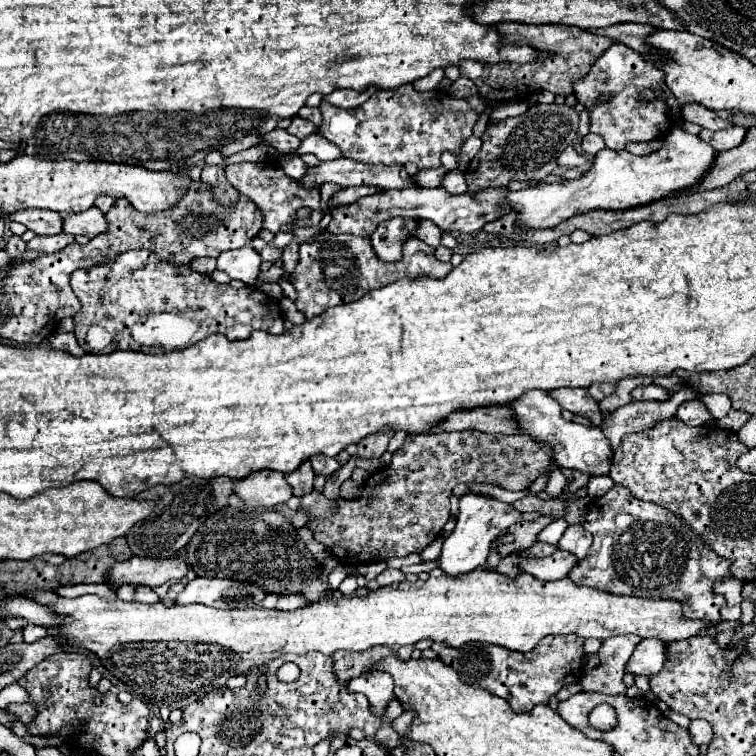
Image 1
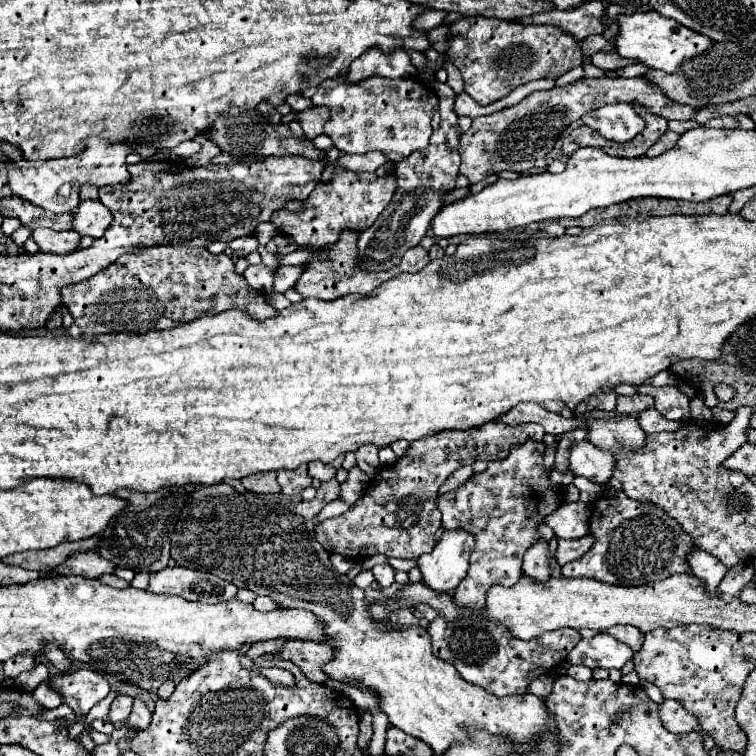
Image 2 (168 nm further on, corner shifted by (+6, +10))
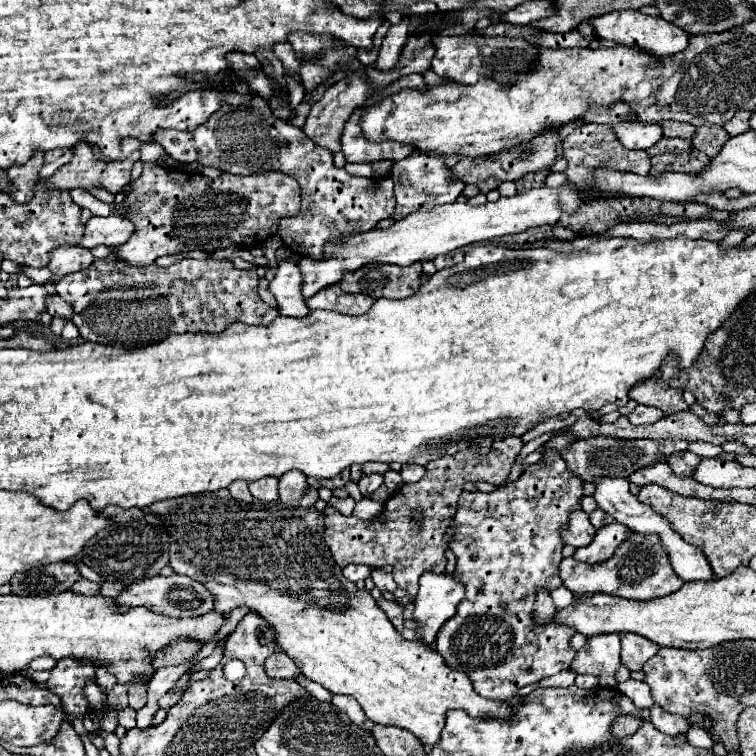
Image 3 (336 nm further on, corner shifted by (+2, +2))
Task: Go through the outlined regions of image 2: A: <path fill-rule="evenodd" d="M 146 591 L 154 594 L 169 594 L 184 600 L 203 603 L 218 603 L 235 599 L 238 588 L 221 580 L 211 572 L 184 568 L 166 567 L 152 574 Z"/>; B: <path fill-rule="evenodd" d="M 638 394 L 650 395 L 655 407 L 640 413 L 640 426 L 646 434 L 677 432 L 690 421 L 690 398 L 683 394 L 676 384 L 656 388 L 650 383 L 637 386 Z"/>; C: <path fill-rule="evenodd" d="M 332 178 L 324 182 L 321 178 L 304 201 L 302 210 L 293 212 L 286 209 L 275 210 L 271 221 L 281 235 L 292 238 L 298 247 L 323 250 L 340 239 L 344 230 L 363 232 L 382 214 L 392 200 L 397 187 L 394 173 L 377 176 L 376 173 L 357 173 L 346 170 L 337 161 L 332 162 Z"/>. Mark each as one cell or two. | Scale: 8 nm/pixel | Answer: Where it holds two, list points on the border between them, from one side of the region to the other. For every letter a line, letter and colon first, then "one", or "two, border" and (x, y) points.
A: one
B: two, border (655, 406), (665, 417), (685, 422)
C: one

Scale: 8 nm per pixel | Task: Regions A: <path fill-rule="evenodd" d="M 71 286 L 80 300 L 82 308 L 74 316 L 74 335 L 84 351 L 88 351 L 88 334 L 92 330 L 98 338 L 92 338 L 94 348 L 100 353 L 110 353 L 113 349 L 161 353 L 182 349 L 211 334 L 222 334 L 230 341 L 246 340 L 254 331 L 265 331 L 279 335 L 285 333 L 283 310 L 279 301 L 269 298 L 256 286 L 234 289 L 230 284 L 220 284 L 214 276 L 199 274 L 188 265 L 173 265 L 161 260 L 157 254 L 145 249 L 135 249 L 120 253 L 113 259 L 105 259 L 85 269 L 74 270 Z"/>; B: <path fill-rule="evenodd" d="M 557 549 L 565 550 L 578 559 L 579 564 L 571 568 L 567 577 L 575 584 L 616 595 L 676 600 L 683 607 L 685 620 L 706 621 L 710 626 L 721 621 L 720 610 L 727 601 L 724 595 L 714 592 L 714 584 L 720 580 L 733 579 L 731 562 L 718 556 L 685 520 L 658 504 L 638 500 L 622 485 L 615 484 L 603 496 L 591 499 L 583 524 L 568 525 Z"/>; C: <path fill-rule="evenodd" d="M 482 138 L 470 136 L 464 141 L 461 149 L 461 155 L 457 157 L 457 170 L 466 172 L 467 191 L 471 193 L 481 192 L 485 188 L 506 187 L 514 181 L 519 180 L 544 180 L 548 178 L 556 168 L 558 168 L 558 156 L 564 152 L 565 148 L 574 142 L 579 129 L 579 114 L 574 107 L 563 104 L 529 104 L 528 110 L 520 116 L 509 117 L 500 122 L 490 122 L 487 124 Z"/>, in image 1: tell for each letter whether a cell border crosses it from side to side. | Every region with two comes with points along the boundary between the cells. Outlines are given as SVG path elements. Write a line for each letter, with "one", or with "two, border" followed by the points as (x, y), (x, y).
A: one
B: two, border (580, 525), (589, 533), (592, 540), (587, 554), (579, 561)
C: two, border (481, 138), (481, 145), (467, 164), (466, 171)

